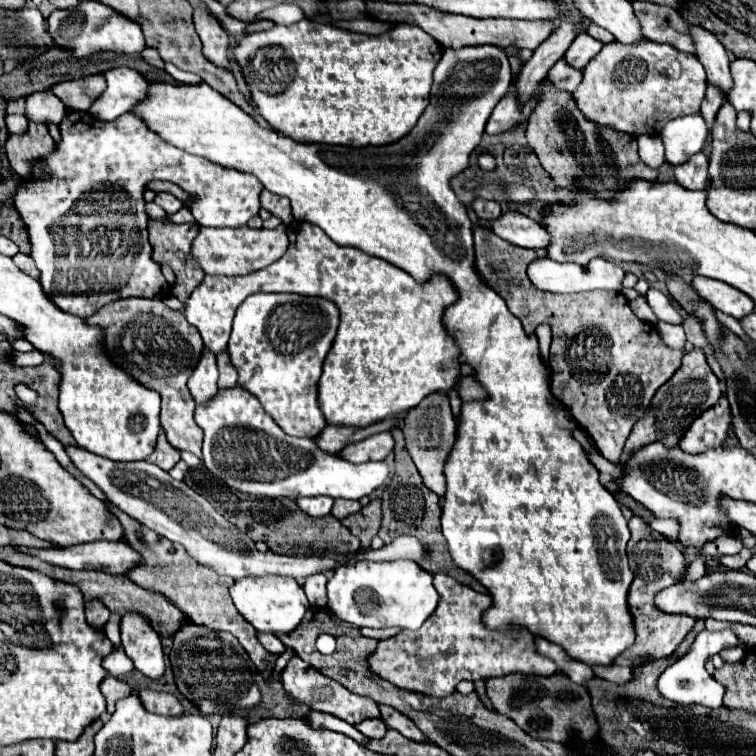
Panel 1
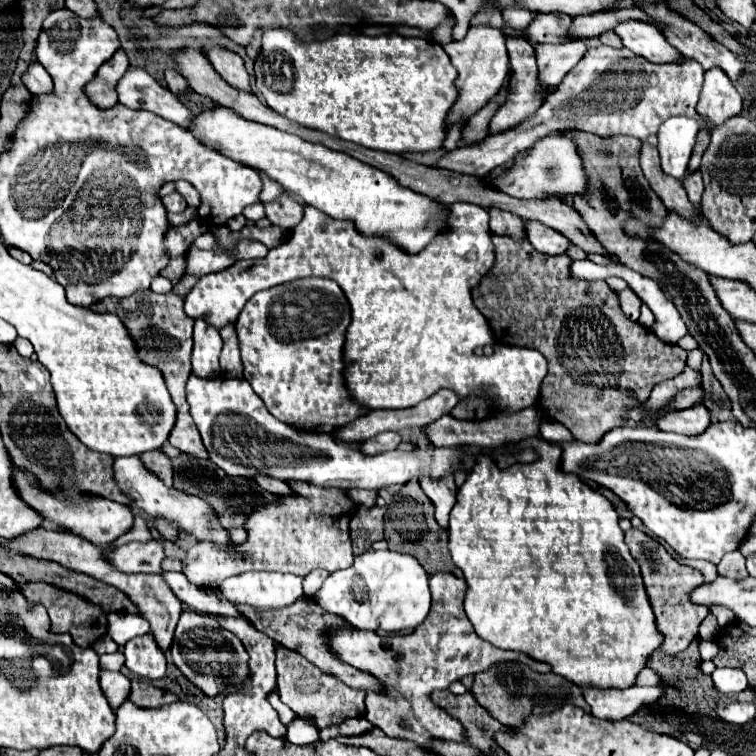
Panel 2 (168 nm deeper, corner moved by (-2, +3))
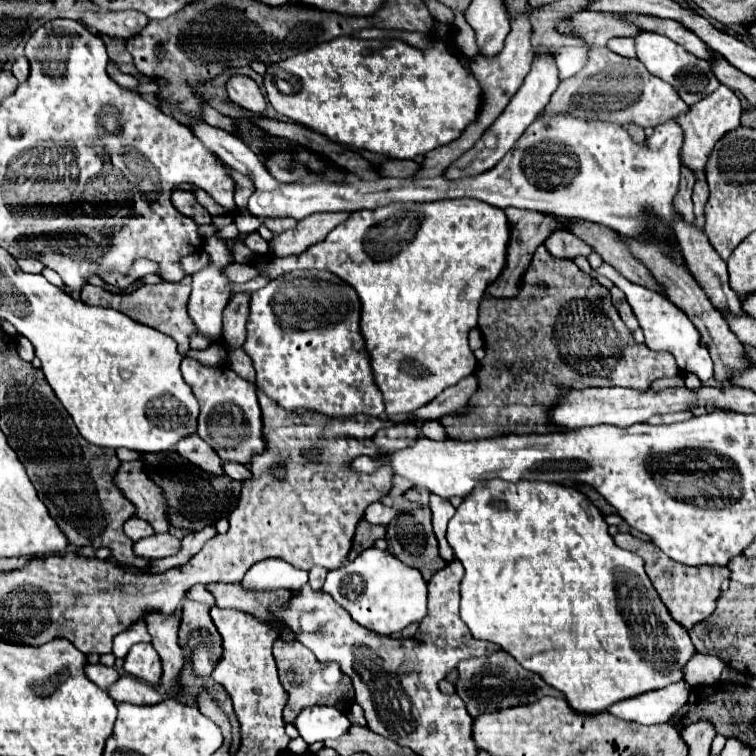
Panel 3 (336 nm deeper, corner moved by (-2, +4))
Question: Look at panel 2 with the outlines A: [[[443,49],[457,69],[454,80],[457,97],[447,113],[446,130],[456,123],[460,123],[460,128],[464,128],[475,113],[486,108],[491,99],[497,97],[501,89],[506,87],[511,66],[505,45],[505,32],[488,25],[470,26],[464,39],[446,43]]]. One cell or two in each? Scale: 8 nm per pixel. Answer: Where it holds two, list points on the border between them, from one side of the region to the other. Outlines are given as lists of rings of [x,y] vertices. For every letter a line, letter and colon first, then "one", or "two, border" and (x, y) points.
A: one

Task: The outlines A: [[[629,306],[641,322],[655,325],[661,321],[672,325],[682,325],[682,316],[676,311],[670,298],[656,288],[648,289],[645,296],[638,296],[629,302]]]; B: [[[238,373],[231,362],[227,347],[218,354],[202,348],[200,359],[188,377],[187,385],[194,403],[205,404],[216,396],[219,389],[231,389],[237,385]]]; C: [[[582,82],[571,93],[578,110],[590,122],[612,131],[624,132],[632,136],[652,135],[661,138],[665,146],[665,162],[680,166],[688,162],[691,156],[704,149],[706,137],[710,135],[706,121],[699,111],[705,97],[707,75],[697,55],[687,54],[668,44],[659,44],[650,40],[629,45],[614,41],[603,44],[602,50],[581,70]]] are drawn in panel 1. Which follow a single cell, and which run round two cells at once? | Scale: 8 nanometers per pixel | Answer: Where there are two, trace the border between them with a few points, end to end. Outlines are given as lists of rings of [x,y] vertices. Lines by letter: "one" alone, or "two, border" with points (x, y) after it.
A: two, border (645, 296), (649, 308), (658, 321)
B: two, border (217, 354), (218, 379), (216, 383), (219, 388)
C: two, border (698, 113), (689, 113), (675, 117), (661, 128), (659, 134)

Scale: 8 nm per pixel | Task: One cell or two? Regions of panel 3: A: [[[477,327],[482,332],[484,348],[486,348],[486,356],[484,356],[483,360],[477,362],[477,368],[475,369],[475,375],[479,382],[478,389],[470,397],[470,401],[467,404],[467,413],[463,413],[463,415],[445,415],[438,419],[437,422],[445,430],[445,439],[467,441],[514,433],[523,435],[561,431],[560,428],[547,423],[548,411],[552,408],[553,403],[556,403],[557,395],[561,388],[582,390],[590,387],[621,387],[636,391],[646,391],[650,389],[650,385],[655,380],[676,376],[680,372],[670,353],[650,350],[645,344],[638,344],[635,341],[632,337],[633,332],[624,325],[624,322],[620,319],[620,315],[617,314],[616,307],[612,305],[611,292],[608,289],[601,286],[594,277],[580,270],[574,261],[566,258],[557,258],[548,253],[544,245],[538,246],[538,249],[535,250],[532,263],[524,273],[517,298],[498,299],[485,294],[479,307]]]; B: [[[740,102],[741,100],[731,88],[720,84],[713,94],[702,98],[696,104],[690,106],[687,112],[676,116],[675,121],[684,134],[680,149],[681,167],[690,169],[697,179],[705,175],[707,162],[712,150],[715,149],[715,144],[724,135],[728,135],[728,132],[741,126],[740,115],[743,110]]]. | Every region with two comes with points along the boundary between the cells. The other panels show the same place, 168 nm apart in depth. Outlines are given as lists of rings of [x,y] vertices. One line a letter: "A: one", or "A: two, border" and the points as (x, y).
A: one
B: one

